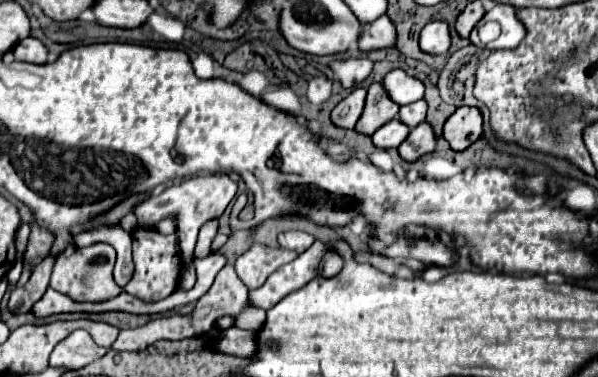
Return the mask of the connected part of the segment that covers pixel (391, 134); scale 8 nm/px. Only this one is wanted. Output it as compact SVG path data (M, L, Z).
M399 118L383 124L379 130L375 130L375 134L371 136L373 138L373 144L379 146L379 148L397 148L409 134L409 126L405 126Z

